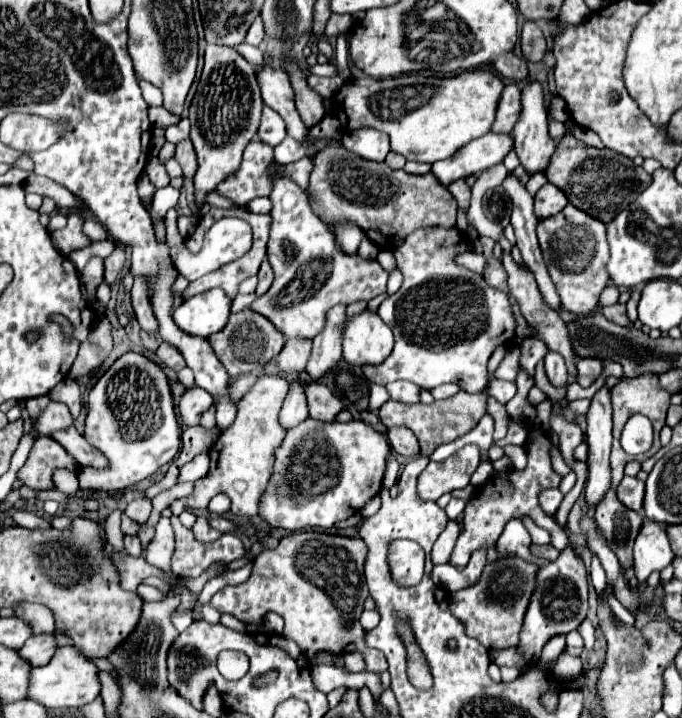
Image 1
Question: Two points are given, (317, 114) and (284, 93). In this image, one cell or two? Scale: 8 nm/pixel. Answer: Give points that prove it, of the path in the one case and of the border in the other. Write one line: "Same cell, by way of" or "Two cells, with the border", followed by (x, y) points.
Two cells, with the border (286, 71), (289, 74), (290, 82), (292, 83), (292, 86), (295, 90), (296, 108), (298, 109), (302, 122), (306, 125), (306, 128), (309, 129)

